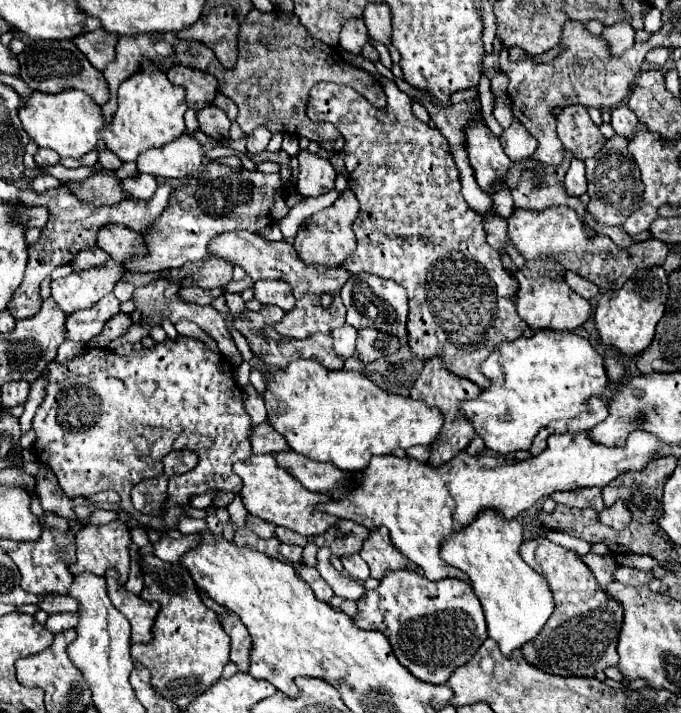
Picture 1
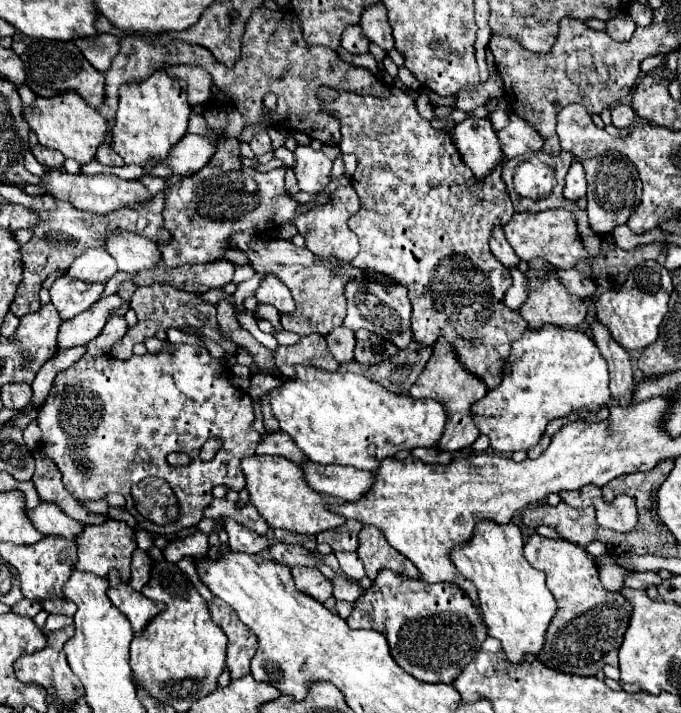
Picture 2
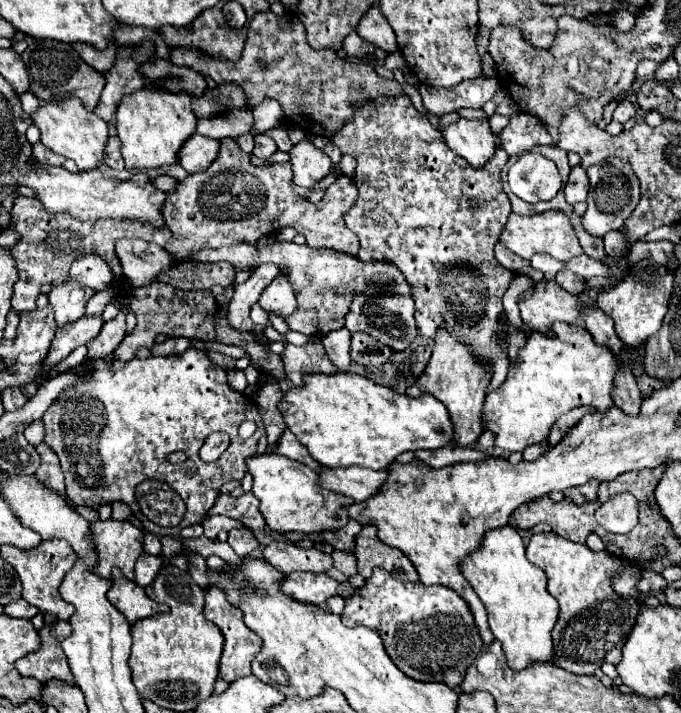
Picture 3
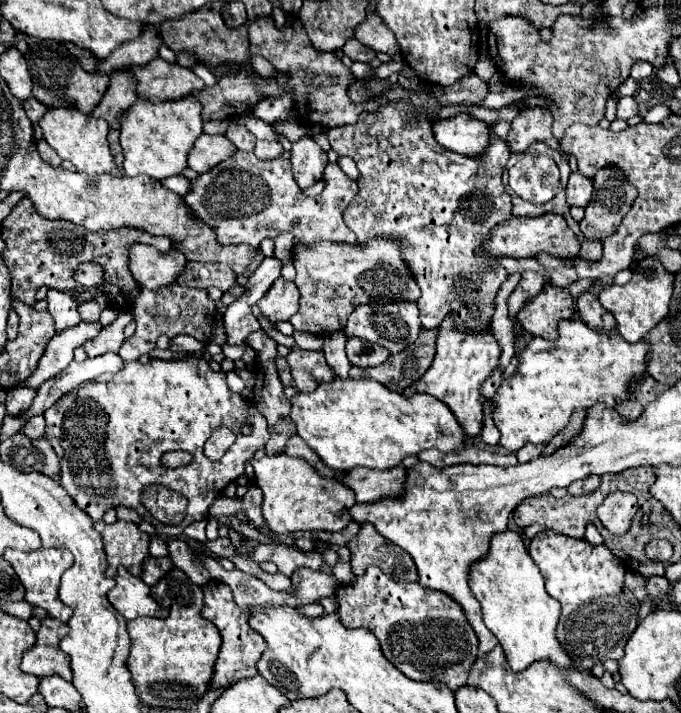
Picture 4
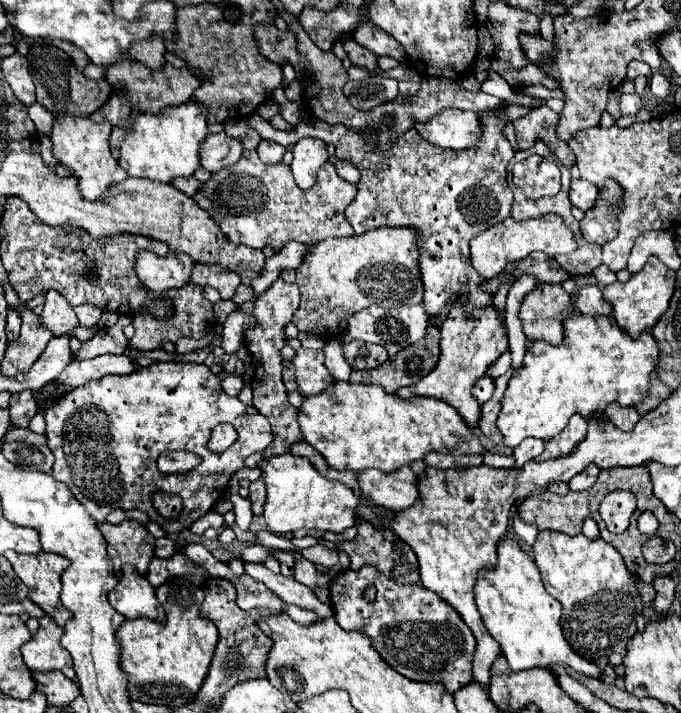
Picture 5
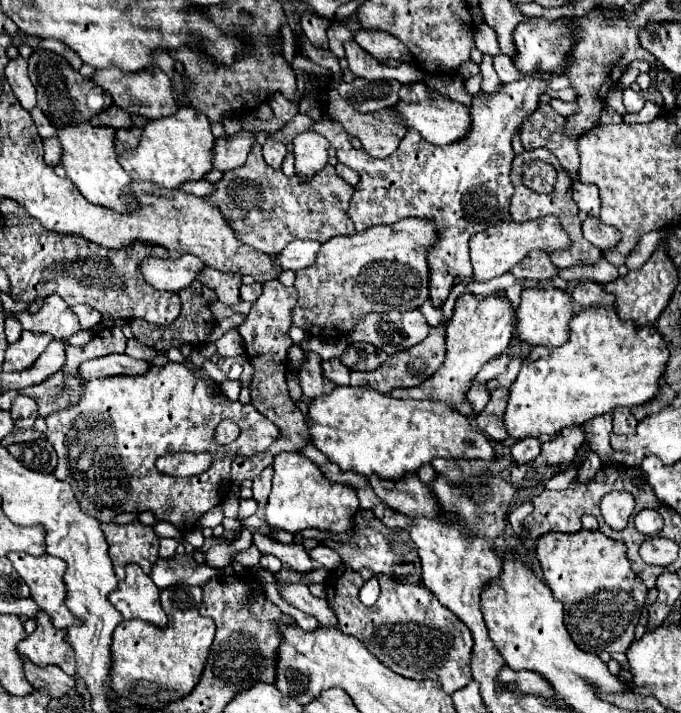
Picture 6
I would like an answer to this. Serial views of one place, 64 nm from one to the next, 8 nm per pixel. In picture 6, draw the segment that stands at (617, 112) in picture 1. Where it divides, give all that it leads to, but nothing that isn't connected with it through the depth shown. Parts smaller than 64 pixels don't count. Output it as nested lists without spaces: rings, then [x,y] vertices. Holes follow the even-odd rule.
[[[630,88],[624,90],[624,106],[626,106],[626,112],[640,112],[646,104],[646,98]]]

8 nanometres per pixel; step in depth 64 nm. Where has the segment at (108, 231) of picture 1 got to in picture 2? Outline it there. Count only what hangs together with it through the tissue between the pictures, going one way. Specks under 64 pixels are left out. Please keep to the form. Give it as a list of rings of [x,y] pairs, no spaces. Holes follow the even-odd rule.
[[[116,232],[108,236],[108,254],[118,262],[118,270],[128,274],[154,268],[162,262],[158,244],[132,232]]]

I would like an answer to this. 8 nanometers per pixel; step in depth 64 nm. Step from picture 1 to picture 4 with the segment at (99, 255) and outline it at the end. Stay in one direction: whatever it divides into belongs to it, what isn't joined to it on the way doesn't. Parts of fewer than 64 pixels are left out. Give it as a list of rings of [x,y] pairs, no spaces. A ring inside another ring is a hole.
[[[86,262],[86,264],[80,264],[78,270],[76,270],[76,280],[86,286],[86,288],[92,288],[92,286],[98,286],[100,280],[102,280],[102,268],[98,264],[92,264],[92,262]]]

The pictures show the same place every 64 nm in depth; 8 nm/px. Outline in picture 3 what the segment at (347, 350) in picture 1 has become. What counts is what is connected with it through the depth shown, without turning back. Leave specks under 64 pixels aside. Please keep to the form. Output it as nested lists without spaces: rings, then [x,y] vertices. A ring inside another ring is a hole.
[[[346,328],[342,330],[334,330],[330,334],[326,334],[322,338],[322,344],[326,348],[326,354],[330,358],[330,362],[340,370],[340,372],[346,372],[346,368],[350,366],[350,354],[348,354],[348,348],[350,348],[350,332]]]

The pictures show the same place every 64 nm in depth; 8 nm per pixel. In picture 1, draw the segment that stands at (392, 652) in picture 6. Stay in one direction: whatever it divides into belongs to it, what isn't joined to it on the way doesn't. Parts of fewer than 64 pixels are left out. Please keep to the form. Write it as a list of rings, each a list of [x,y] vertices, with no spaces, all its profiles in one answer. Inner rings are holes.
[[[386,572],[384,578],[380,580],[380,586],[376,590],[368,590],[358,600],[358,612],[352,618],[352,622],[362,630],[382,632],[390,640],[392,652],[398,658],[398,662],[412,676],[430,684],[446,684],[452,672],[462,664],[466,664],[478,652],[482,642],[488,638],[484,612],[472,586],[452,578],[432,582],[416,572]]]

